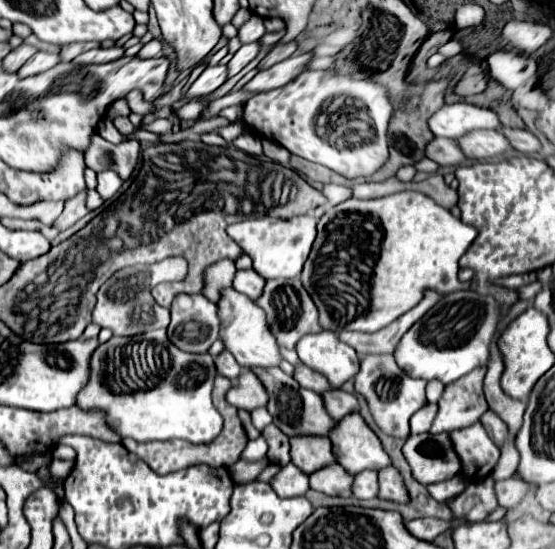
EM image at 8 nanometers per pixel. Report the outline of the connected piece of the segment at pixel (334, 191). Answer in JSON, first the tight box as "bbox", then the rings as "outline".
{"bbox":[322,183,350,205],"outline":[[[326,183],[322,187],[322,193],[326,195],[326,199],[332,203],[332,205],[338,205],[342,201],[346,201],[350,197],[350,189],[348,187],[342,187],[342,185],[334,185],[334,183]]]}

